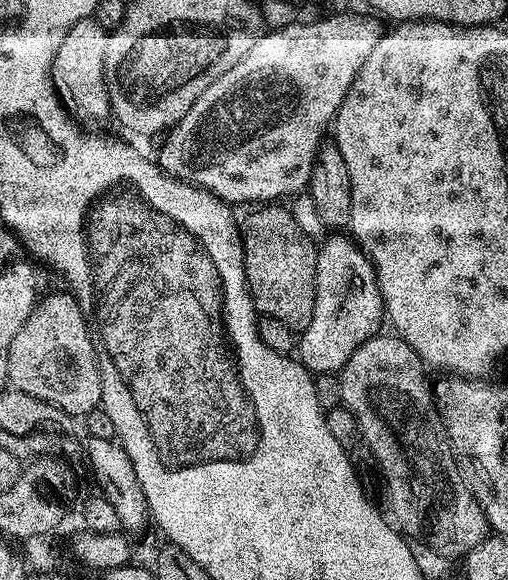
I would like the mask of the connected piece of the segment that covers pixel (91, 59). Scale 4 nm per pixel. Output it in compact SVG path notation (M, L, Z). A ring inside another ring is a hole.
M95 18L75 22L75 26L67 30L53 59L51 87L58 101L70 113L86 112L89 116L106 117L110 115L109 88L105 84L105 59L109 38L110 33L103 26L99 26Z

